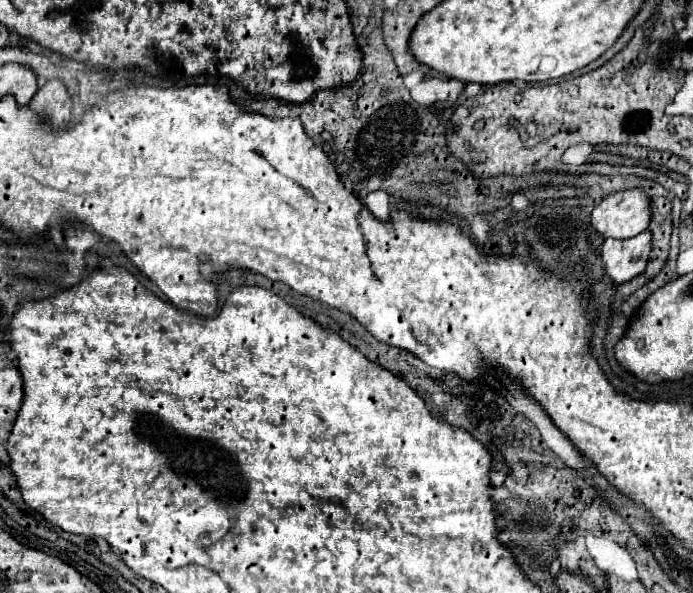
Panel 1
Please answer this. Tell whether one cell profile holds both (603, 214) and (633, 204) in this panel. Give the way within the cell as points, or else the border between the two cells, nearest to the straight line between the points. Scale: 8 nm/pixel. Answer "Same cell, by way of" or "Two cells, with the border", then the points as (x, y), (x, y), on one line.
Same cell, by way of (632, 211)

